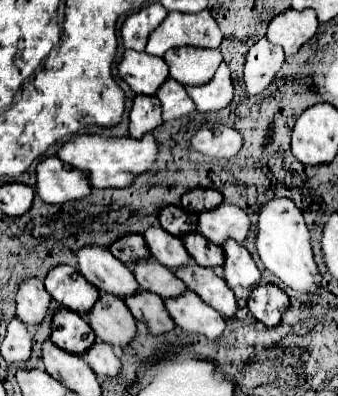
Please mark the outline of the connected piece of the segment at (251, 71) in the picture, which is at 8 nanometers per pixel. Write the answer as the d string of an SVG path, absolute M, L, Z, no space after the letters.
M260 39L246 57L244 65L244 83L248 95L258 95L264 91L270 81L276 77L284 63L282 47L272 45L268 39Z

